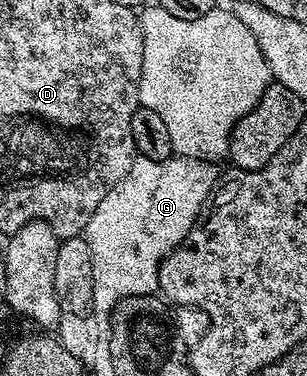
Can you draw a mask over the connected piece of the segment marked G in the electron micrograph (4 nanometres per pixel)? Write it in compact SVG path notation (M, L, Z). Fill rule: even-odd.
M173 155L168 160L148 160L141 157L135 158L134 164L124 175L124 179L117 183L104 197L104 200L97 206L96 211L92 215L92 220L86 226L84 232L85 239L90 249L90 257L92 261L92 315L98 316L102 311L109 314L114 311L116 304L126 296L142 296L153 295L159 292L159 265L174 251L175 247L182 242L182 238L190 232L192 225L198 220L198 215L202 212L202 206L206 204L206 200L211 191L214 189L214 184L218 182L220 175L216 170L215 164L209 159L193 159L192 157L184 157L183 155Z

